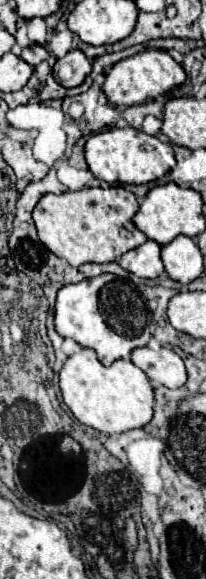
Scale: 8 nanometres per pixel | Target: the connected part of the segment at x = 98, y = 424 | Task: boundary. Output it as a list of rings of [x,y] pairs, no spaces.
[[[80,349],[64,363],[60,371],[60,393],[66,407],[74,417],[104,435],[124,433],[130,429],[144,427],[152,419],[154,407],[154,389],[150,379],[142,369],[132,361],[114,361],[110,367],[104,367],[92,349]]]

